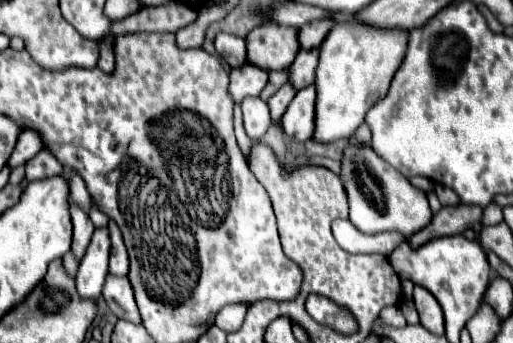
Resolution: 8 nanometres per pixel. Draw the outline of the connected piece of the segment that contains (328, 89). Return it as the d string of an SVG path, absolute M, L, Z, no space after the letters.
M357 19L337 23L321 43L317 67L317 103L315 103L315 135L317 141L351 139L363 123L365 113L385 97L393 73L399 69L405 49L407 31L371 27Z

